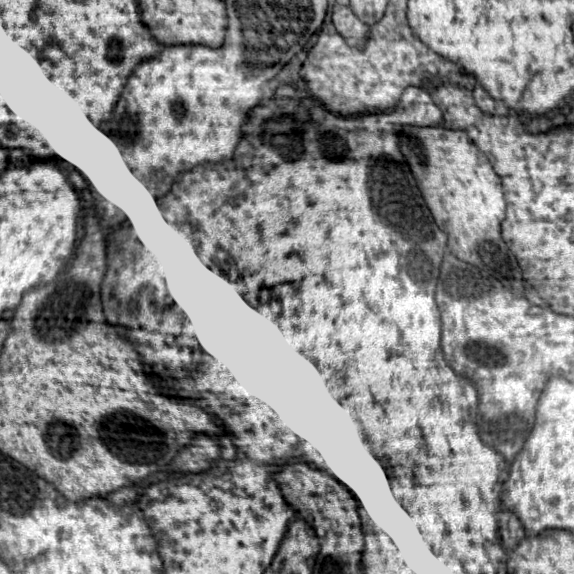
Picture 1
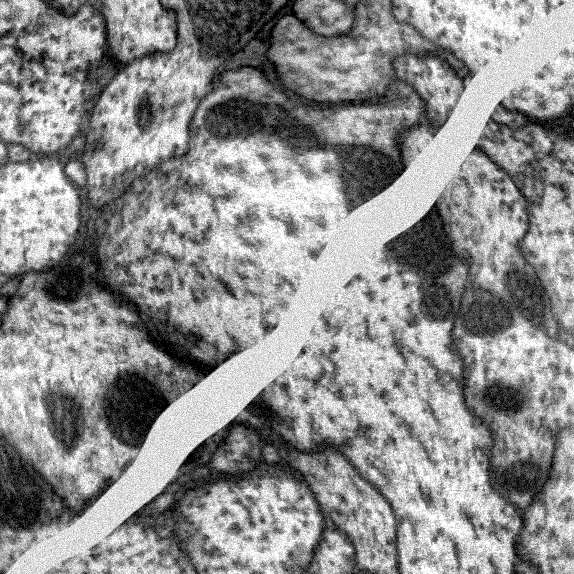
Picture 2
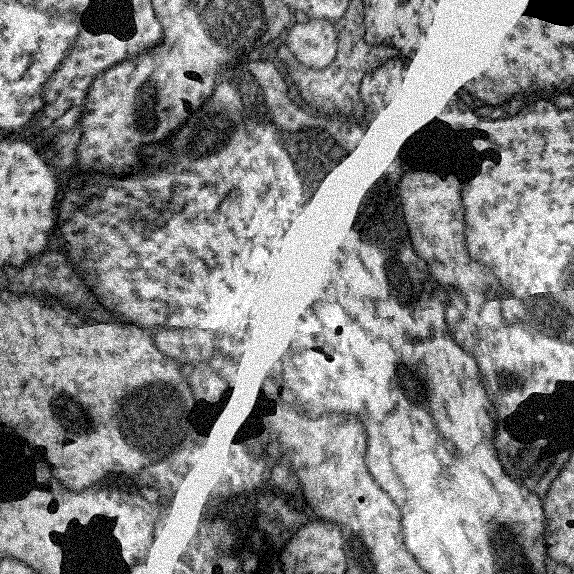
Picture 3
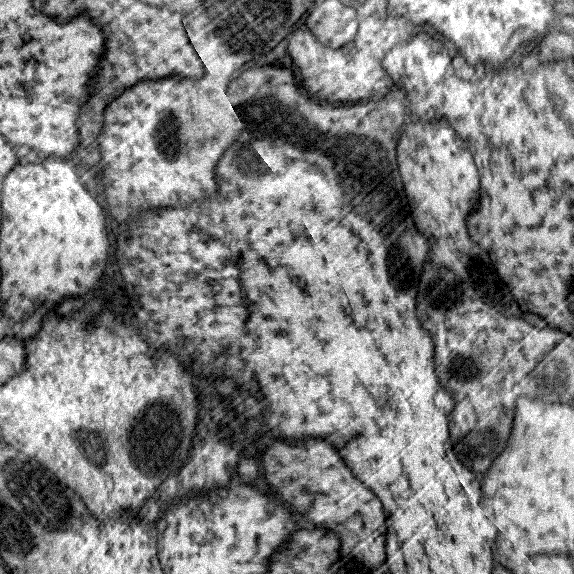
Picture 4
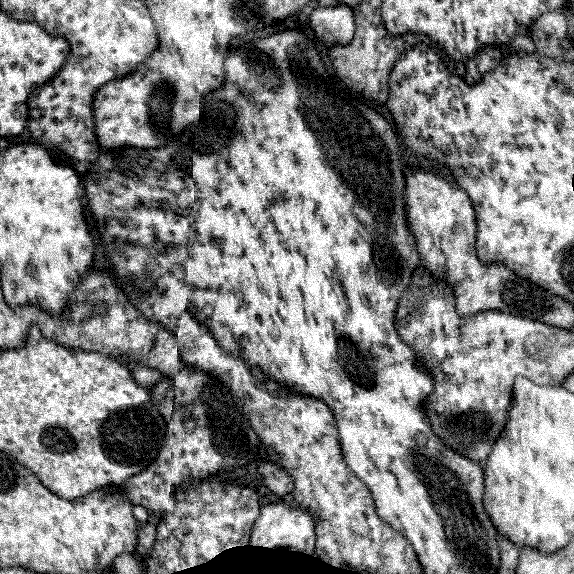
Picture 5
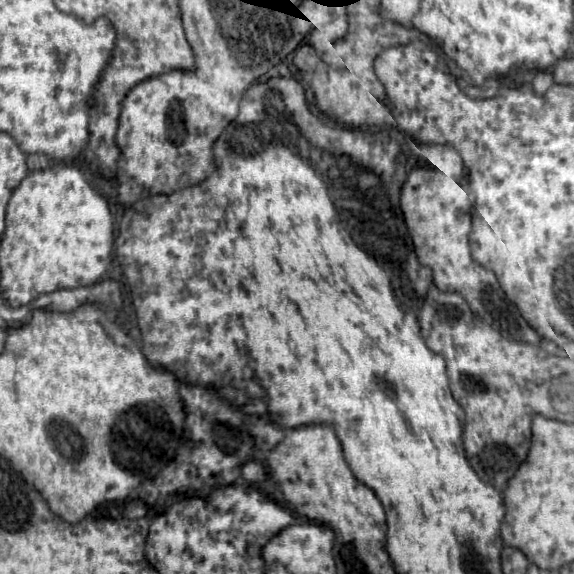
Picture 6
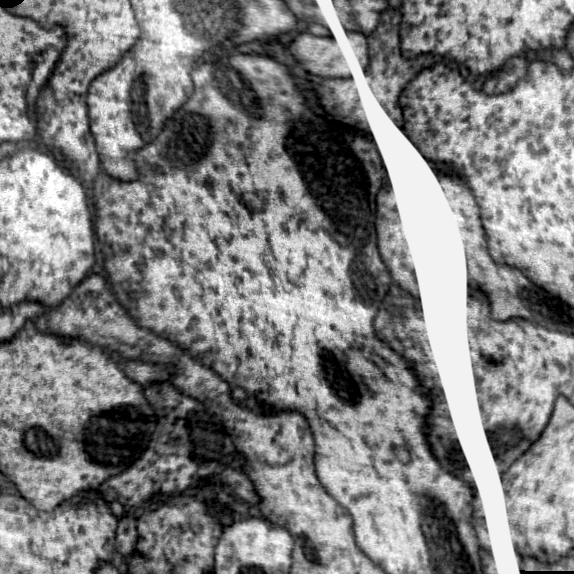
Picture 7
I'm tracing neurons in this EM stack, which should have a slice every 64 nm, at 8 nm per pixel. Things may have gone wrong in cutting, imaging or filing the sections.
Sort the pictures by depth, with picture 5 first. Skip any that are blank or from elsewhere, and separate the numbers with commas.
5, 7, 3, 6, 4, 2, 1

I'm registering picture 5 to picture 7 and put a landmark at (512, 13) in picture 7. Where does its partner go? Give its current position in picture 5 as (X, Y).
(486, 8)

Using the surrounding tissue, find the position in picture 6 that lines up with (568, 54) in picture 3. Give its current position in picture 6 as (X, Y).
(542, 22)

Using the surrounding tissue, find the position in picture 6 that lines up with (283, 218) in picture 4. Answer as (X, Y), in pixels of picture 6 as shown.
(276, 210)

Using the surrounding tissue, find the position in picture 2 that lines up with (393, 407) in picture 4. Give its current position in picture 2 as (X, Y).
(396, 399)

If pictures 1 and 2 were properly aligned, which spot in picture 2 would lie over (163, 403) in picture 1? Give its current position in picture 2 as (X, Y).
(168, 359)

